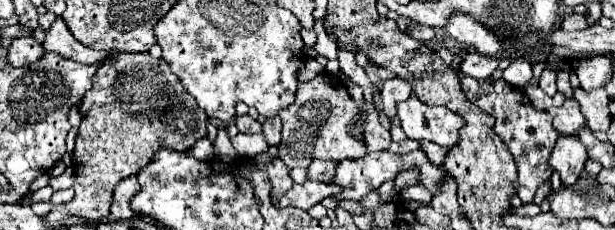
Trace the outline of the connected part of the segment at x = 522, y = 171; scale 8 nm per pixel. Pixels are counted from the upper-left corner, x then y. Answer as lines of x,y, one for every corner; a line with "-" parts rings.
461,76
461,88
463,88
465,96
475,106
479,106
483,112
487,112
487,114
497,118
497,134
503,138
505,146
509,148
509,152
515,158
517,178
519,178
517,194
519,194
523,204
531,204
537,188
541,184
545,184
545,180
549,180
549,176
553,174
553,168
549,166
547,158
549,158
559,134
555,132
555,128
551,124
549,112
537,110
529,102
529,98
523,94
521,88
513,88
503,78
499,78
499,80
487,78
487,80
477,82
475,78

